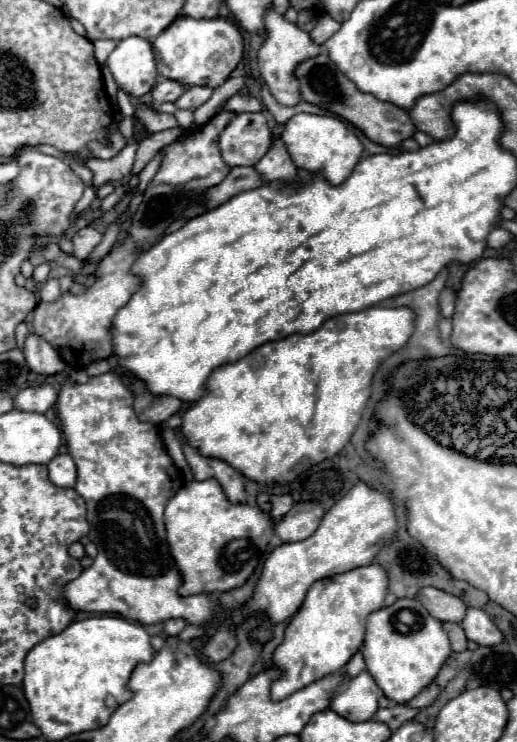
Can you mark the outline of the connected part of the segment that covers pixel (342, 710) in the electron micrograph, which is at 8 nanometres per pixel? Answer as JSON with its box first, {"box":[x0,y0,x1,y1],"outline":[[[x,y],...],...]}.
{"box":[330,670,380,722],"outline":[[[364,670],[356,678],[352,678],[336,696],[330,700],[330,708],[352,722],[364,722],[374,716],[378,710],[380,688],[374,678]]]}

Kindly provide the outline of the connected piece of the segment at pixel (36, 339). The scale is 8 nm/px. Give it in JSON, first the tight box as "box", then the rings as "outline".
{"box":[24,334,66,376],"outline":[[[30,334],[26,338],[24,358],[32,372],[44,374],[44,376],[54,376],[56,372],[62,372],[66,368],[64,360],[56,354],[56,350],[36,334]]]}

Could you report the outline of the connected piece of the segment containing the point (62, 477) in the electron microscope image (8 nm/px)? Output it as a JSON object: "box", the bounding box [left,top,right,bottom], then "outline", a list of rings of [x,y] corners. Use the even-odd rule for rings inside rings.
{"box":[48,454,76,488],"outline":[[[58,454],[48,464],[50,480],[60,488],[72,488],[76,484],[76,466],[68,454]]]}

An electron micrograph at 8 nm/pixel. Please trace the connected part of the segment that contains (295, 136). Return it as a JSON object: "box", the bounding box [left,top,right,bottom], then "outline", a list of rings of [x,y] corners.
{"box":[282,114,362,184],"outline":[[[296,114],[284,124],[282,142],[292,156],[296,168],[308,170],[312,174],[320,172],[328,184],[342,184],[352,168],[362,158],[362,142],[358,136],[340,120],[332,116],[312,116],[312,114]]]}

